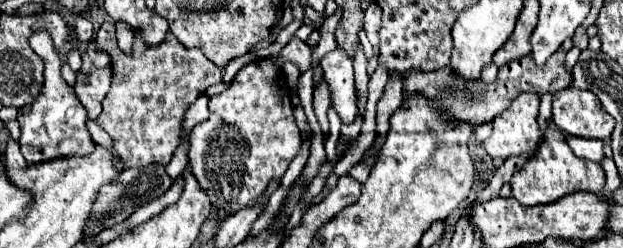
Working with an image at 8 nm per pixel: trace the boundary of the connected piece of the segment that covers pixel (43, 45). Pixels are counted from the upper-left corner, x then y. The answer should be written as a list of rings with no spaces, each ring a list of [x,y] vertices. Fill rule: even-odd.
[[[35,32],[31,38],[31,48],[43,58],[45,62],[45,82],[43,88],[37,96],[37,100],[29,106],[25,112],[25,106],[19,110],[19,126],[21,126],[21,154],[29,164],[35,162],[45,162],[51,158],[63,158],[63,156],[73,156],[73,154],[91,154],[93,150],[93,140],[85,128],[87,122],[87,112],[79,104],[77,96],[73,90],[69,90],[67,82],[61,78],[61,58],[53,50],[51,38],[47,32]]]

